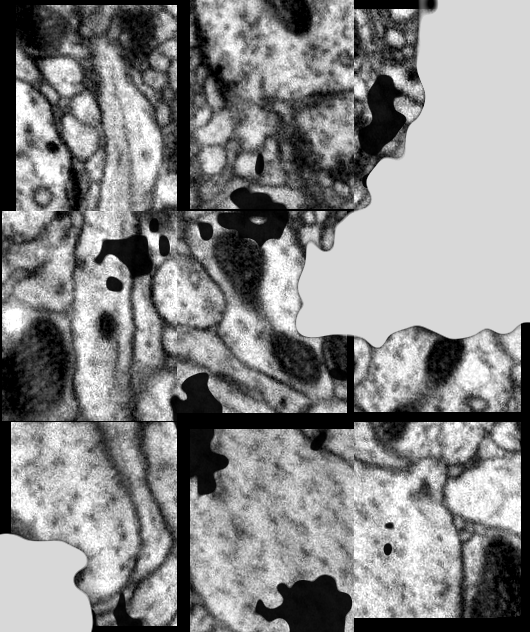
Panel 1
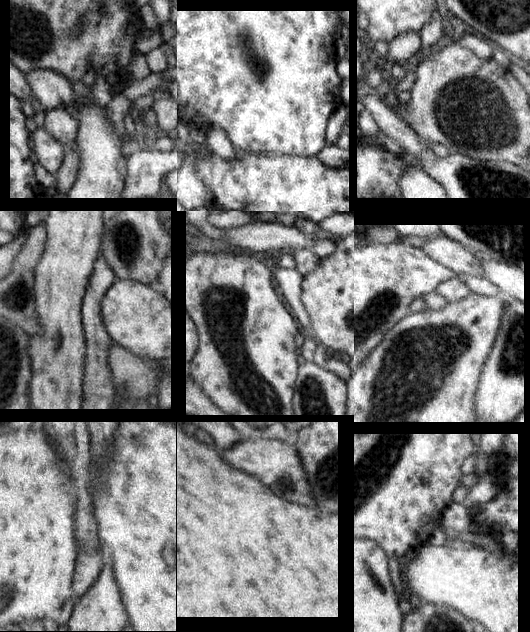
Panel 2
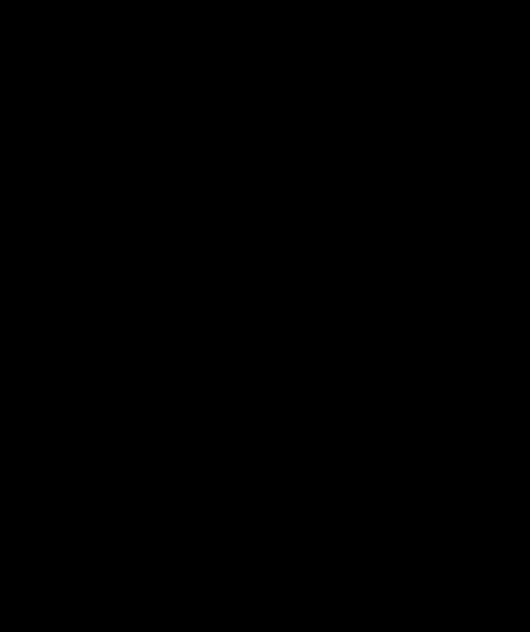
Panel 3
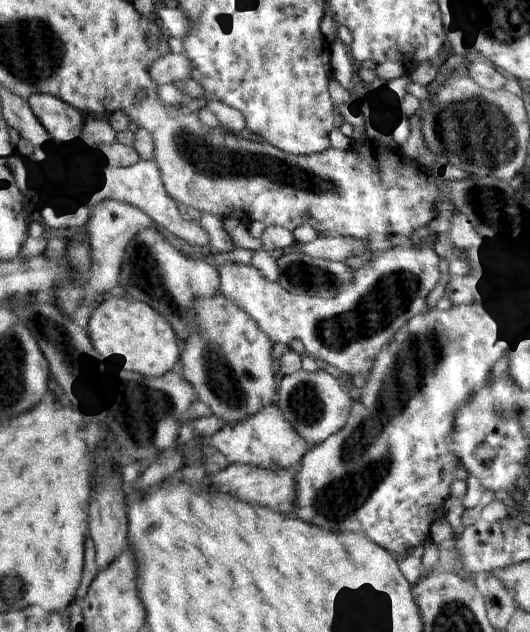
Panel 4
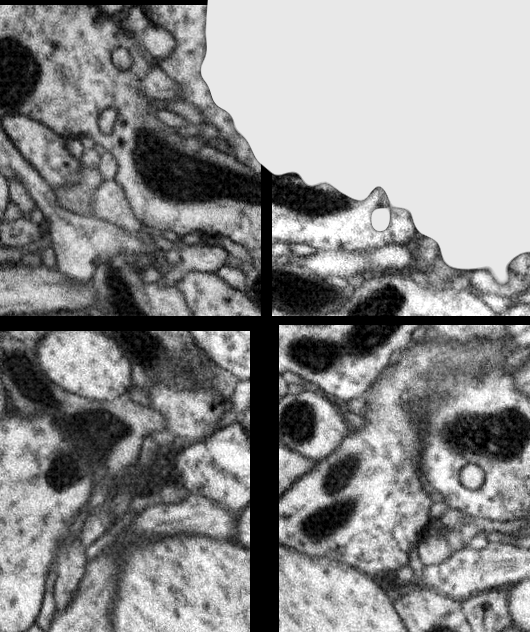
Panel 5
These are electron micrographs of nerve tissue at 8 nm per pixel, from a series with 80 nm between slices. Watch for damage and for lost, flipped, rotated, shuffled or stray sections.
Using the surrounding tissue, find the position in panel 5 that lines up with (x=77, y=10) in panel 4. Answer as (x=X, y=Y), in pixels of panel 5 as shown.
(x=47, y=27)

